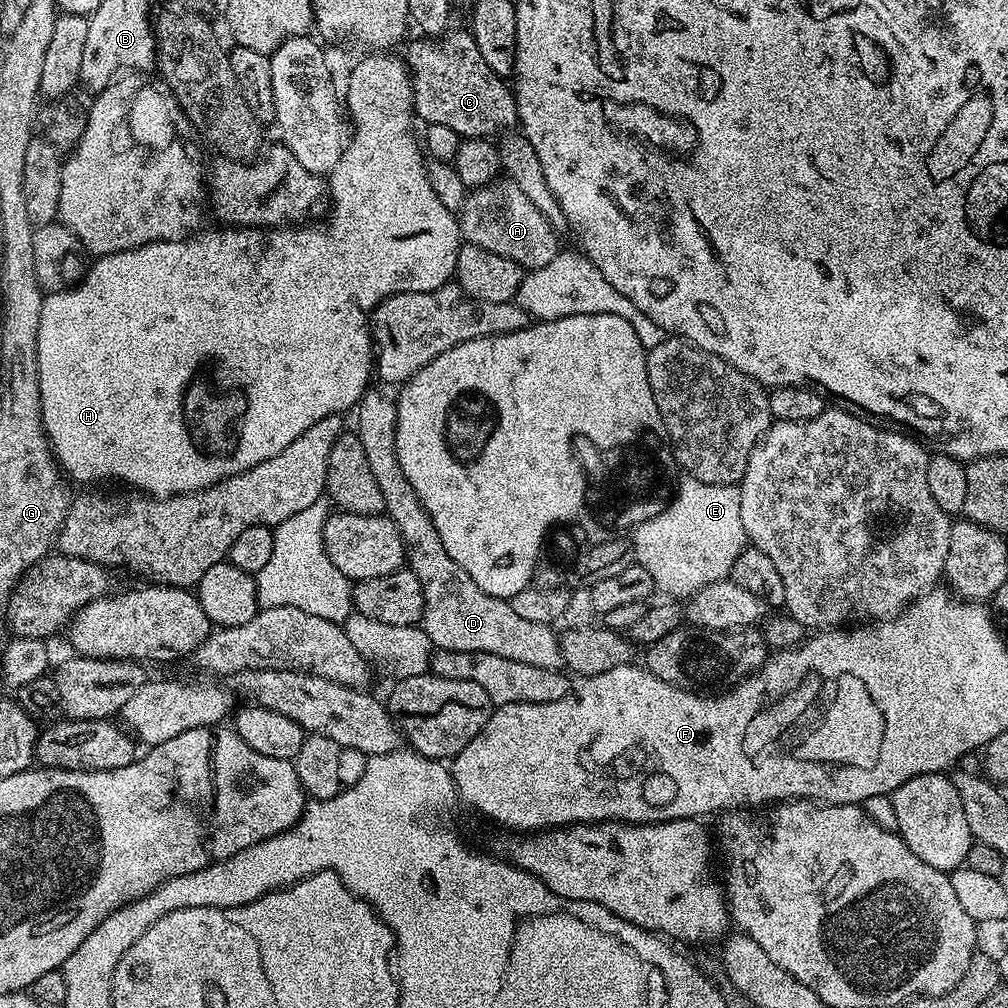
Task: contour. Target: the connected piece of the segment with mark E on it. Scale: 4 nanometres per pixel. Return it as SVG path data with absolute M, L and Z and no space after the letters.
M685 475L666 510L642 522L630 539L635 563L650 570L650 578L668 595L665 597L690 597L710 582L729 579L738 554L749 543L742 526L740 489L735 484L711 484Z

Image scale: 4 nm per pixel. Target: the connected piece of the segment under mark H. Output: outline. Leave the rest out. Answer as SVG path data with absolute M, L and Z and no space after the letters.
M364 54L360 61L352 68L352 73L348 76L348 92L352 96L357 96L360 100L384 100L384 112L356 112L352 116L352 124L356 129L351 129L350 139L345 143L342 158L338 158L338 166L330 173L326 180L326 188L330 193L330 200L336 205L332 208L332 213L328 216L325 224L312 224L304 222L299 226L281 226L279 228L242 228L239 226L216 226L209 232L197 230L191 235L180 240L159 240L150 242L146 246L138 246L130 250L115 252L109 256L99 257L95 261L96 265L89 267L85 271L82 279L75 286L68 288L64 292L50 292L44 297L42 306L42 318L38 322L38 346L36 347L36 357L38 358L38 386L40 387L40 409L42 410L42 422L44 423L44 433L48 435L48 443L51 444L57 464L60 465L63 475L69 481L77 480L84 486L96 486L99 480L121 480L121 485L137 492L145 493L149 496L181 496L187 492L197 492L203 488L209 488L219 480L225 480L228 476L233 476L239 472L250 470L258 466L258 462L266 462L274 458L274 454L282 454L294 438L298 438L314 422L318 422L327 416L344 414L355 409L365 392L369 391L368 379L374 376L374 345L372 343L372 329L370 327L370 313L376 309L383 300L398 294L399 292L425 292L426 290L438 290L443 284L449 283L456 275L456 263L458 262L458 250L462 243L460 234L460 222L457 213L446 210L442 206L442 201L438 199L438 194L434 194L434 186L430 186L428 169L426 167L426 156L422 151L421 141L412 133L412 120L414 121L414 93L412 91L412 74L408 71L408 65L403 59L392 54Z

